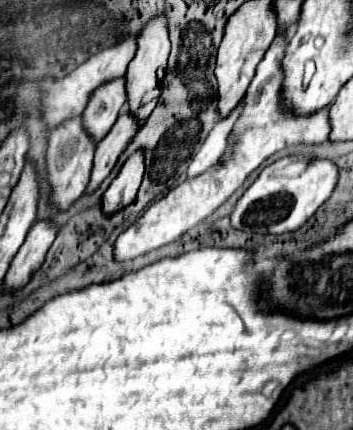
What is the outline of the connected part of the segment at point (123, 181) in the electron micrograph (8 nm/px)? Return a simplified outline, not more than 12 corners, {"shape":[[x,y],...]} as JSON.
{"shape":[[144,151],[128,157],[102,197],[106,213],[130,205],[144,177]]}

